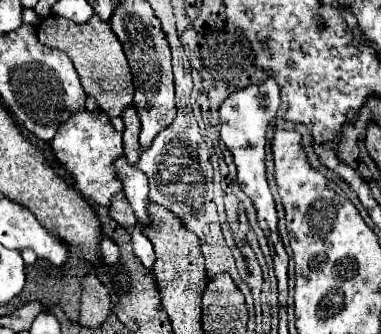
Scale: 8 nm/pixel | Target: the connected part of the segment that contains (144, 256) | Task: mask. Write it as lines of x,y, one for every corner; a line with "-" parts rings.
135,228
131,232
131,240
133,240
133,252
137,254
137,258
143,262
145,268
153,268
155,262
155,250
153,244
149,242
149,238
145,238
145,234
141,234
139,228

